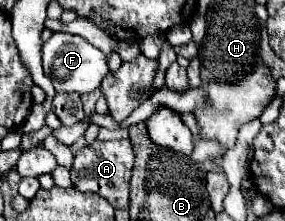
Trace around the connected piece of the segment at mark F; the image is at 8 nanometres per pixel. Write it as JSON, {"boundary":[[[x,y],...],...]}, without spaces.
{"boundary":[[[53,33],[51,39],[43,45],[43,71],[51,79],[55,91],[89,93],[101,85],[101,81],[109,73],[109,65],[107,55],[83,37],[69,33]]]}

